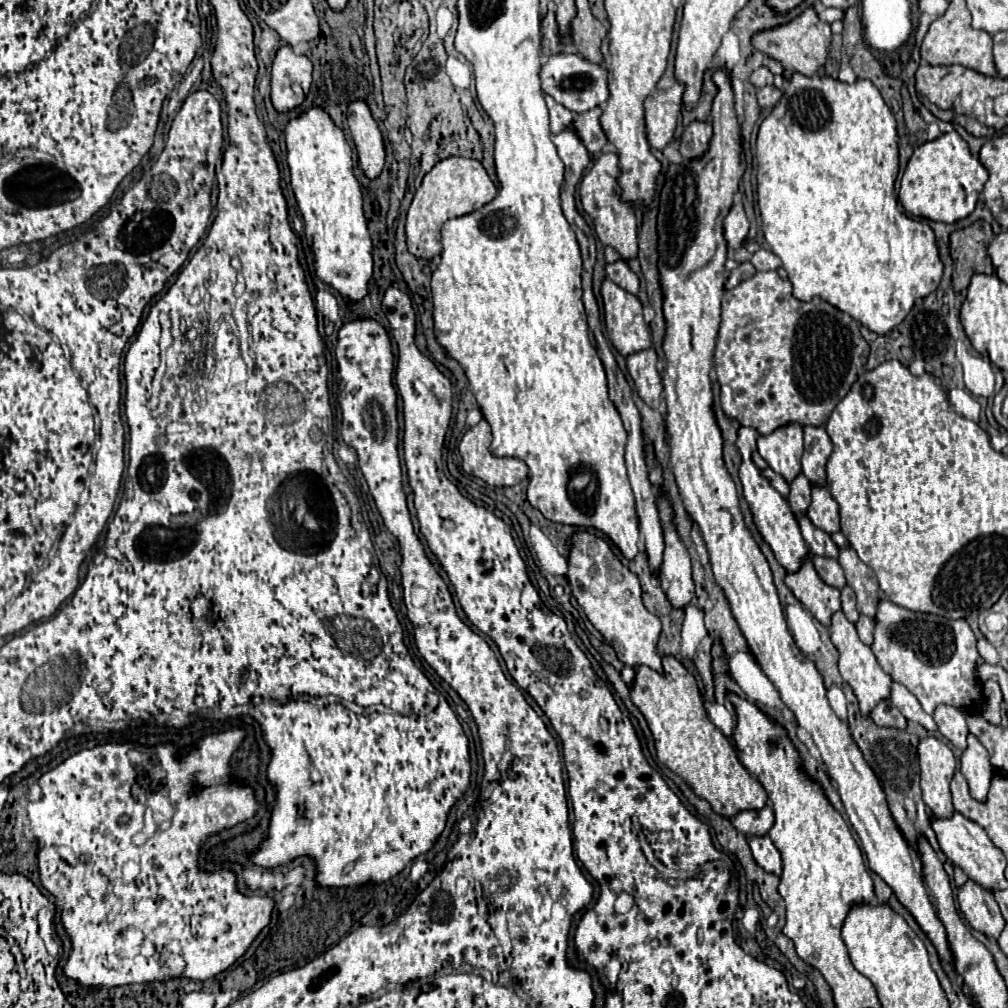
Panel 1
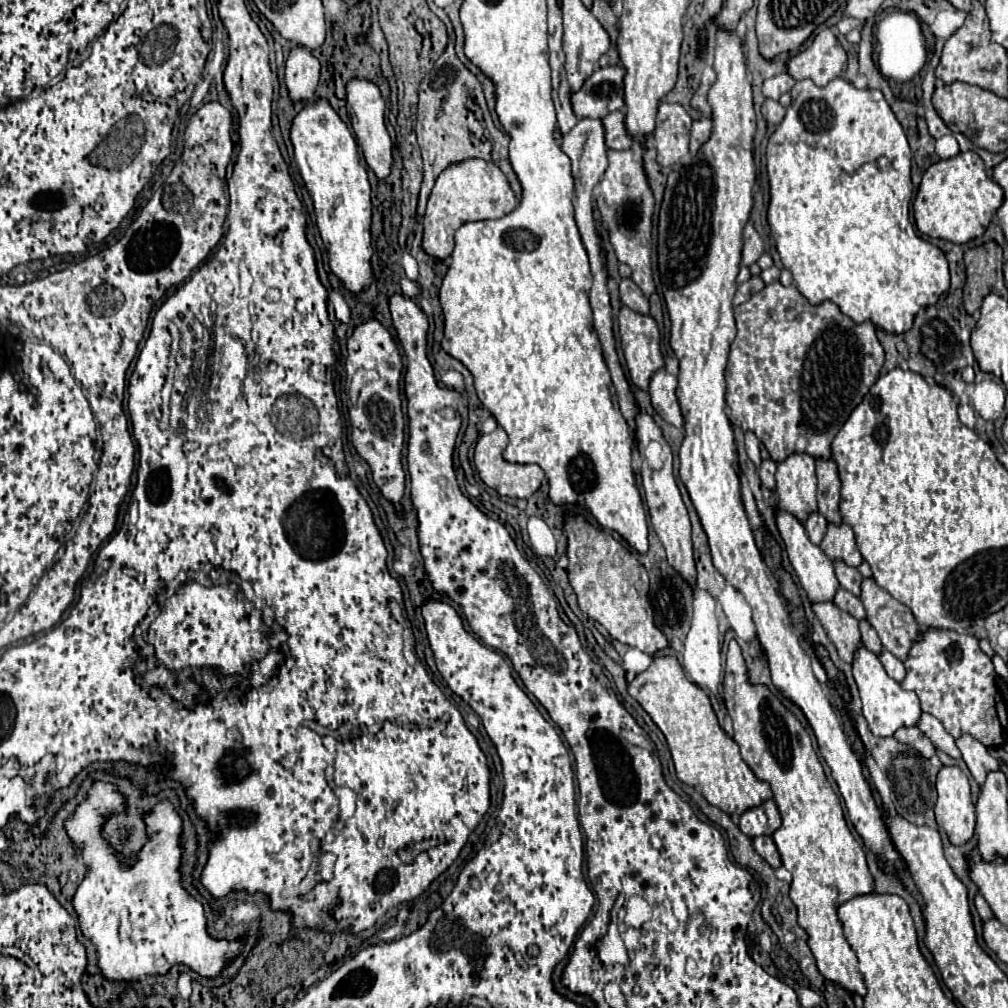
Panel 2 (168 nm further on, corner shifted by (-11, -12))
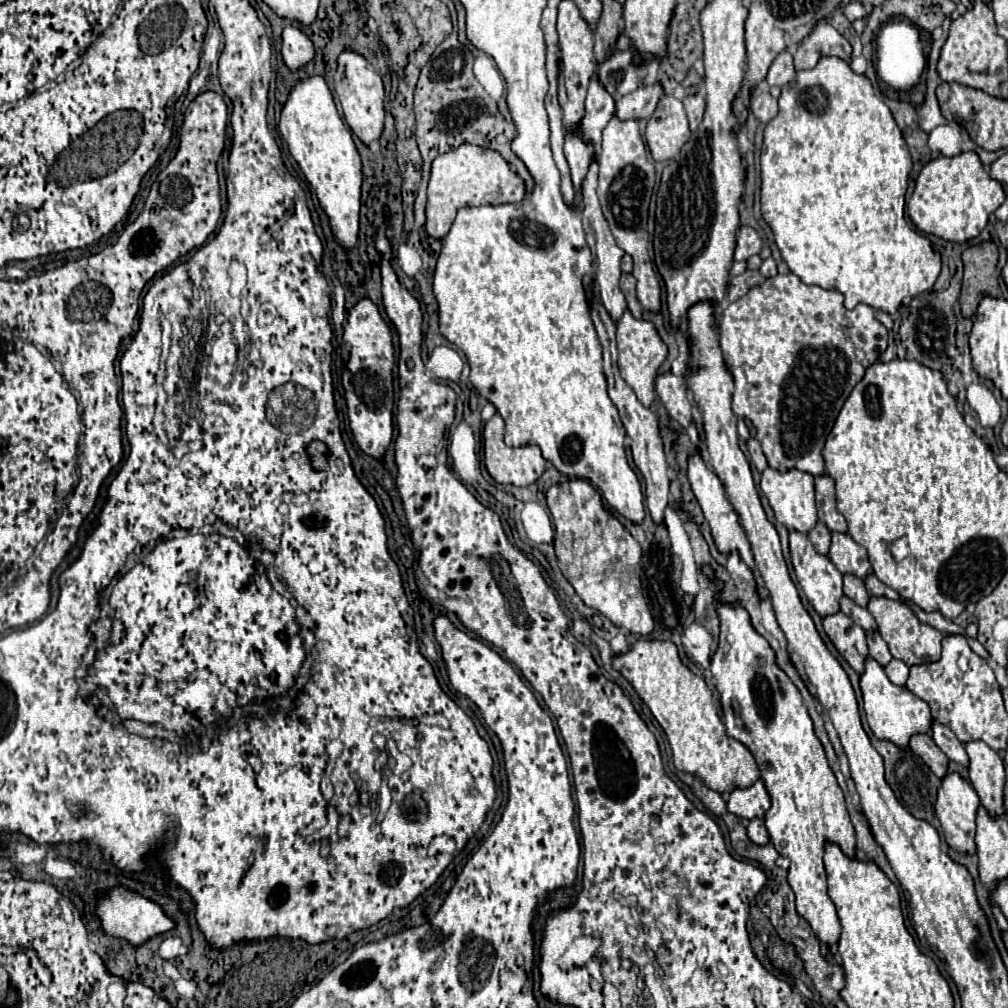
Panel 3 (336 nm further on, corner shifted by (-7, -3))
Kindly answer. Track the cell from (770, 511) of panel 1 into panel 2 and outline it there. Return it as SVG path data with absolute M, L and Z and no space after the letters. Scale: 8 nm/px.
M779 510L777 512L777 528L779 528L779 534L781 534L783 542L785 542L785 550L787 550L789 562L791 562L795 574L799 576L799 582L801 582L803 590L807 592L809 600L813 604L817 604L817 602L831 602L835 592L837 592L837 588L839 588L839 580L835 578L835 572L833 572L833 562L825 556L825 552L819 546L811 544L803 524L795 516Z

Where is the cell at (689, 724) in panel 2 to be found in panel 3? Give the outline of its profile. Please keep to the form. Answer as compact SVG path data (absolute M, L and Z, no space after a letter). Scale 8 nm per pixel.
M639 639L627 653L613 659L613 669L633 685L663 727L671 743L673 763L679 771L701 777L709 789L721 795L747 789L761 777L751 751L743 743L727 737L707 683L681 663L677 647L671 641Z

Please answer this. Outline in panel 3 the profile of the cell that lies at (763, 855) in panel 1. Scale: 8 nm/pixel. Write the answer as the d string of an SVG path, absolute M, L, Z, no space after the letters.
M753 819L753 821L749 823L749 827L747 827L747 835L749 835L749 839L751 839L753 843L757 843L757 845L767 845L767 843L769 843L769 833L767 833L767 829L765 829L763 819Z

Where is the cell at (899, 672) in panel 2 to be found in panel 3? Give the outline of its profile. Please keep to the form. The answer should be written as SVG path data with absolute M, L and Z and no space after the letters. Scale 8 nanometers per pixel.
M891 659L889 665L885 667L885 673L887 673L889 681L893 681L895 685L905 685L907 675L909 675L909 667L899 659Z

